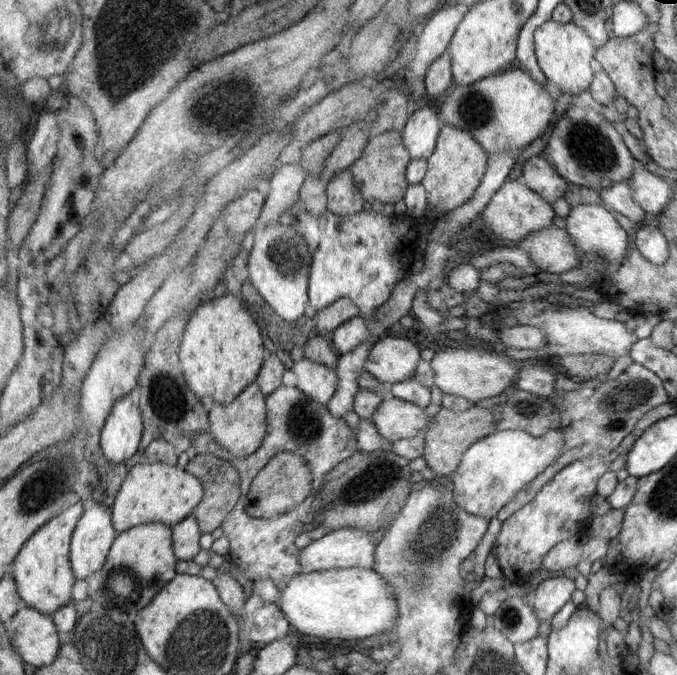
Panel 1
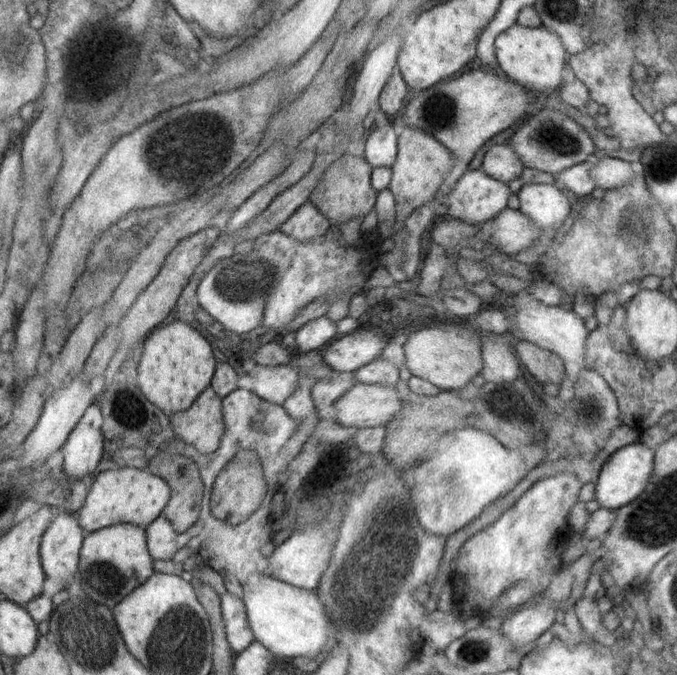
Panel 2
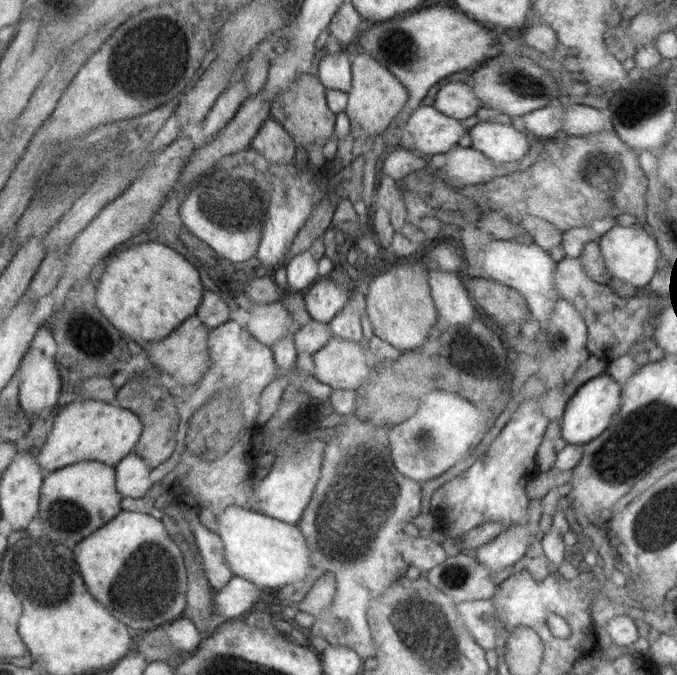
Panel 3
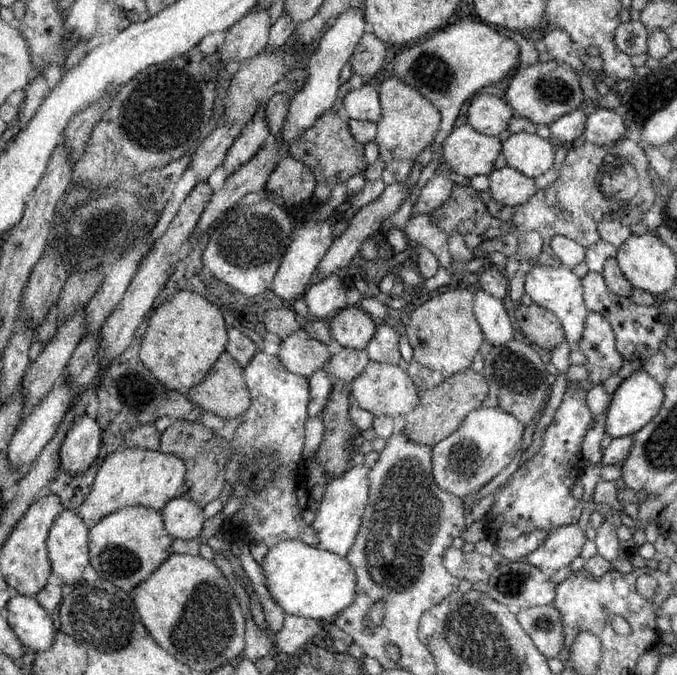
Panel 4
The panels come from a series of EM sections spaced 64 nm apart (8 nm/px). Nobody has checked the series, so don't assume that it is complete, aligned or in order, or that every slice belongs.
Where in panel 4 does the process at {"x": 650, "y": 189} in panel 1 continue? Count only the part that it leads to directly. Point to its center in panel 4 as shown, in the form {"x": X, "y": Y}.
{"x": 604, "y": 128}

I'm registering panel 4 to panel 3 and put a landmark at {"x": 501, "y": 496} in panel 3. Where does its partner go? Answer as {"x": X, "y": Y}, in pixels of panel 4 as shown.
{"x": 546, "y": 499}

